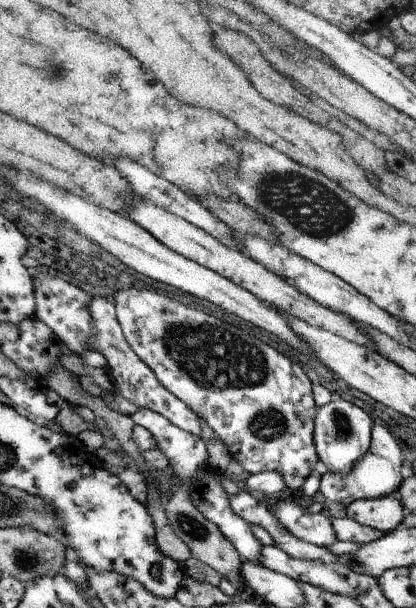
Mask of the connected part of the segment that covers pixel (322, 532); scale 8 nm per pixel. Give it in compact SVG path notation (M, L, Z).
M291 493L277 496L277 512L273 513L278 524L287 530L295 539L326 547L336 542L333 520L326 512L311 514L297 504Z

